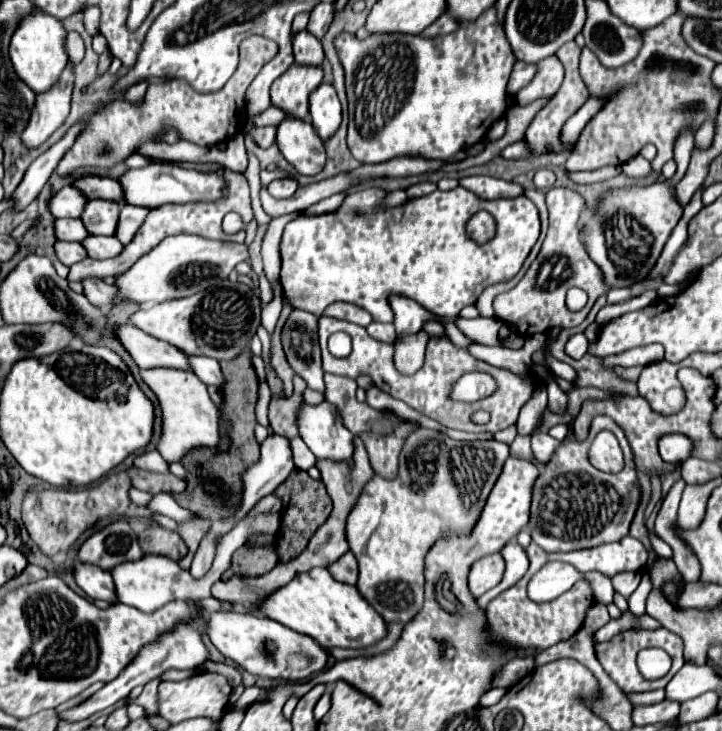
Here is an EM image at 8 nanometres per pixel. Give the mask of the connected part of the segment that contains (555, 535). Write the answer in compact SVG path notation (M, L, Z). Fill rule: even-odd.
M596 416L590 424L590 434L584 442L578 442L570 434L552 454L546 468L534 482L530 522L528 530L532 540L546 552L566 552L594 548L598 544L618 542L628 536L630 522L640 504L640 484L632 450L624 436L624 430L610 416ZM600 430L610 430L624 452L624 470L620 474L606 474L596 470L588 462L588 448Z

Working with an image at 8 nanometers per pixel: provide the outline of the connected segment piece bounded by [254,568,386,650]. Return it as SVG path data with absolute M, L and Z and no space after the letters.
M312 568L308 572L302 572L284 588L258 600L254 604L254 610L288 626L294 632L314 638L324 650L330 650L334 646L362 648L378 642L386 634L384 620L360 596L358 588L336 582L326 568Z

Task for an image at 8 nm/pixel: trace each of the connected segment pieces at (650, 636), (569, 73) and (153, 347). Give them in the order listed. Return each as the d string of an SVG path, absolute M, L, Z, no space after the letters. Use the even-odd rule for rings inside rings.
M660 628L660 630L630 630L630 632L624 632L624 634L618 634L614 636L610 642L604 642L604 644L598 644L596 646L596 656L602 664L602 668L608 672L608 676L618 684L618 688L624 692L624 694L632 694L632 692L648 692L648 690L656 690L656 688L666 688L666 684L672 680L672 676L682 668L685 664L684 660L684 643L681 638L678 638L676 634L668 632L666 628ZM642 648L662 648L664 652L668 652L668 656L672 658L672 668L670 672L660 678L660 680L646 680L642 678L642 674L638 672L636 668L636 656L638 656L638 650Z
M568 42L562 48L558 48L558 52L554 54L562 66L564 66L564 82L560 86L560 90L556 92L556 96L550 98L550 102L532 118L528 130L526 130L526 144L528 148L532 148L532 156L542 156L542 154L558 154L558 152L570 152L574 148L574 144L564 144L560 140L560 132L564 122L590 98L590 92L586 88L586 84L582 82L580 74L578 74L578 58L580 58L580 48L576 46L576 42Z
M132 324L114 328L114 338L126 348L138 368L182 368L188 370L188 358L172 344L158 340Z

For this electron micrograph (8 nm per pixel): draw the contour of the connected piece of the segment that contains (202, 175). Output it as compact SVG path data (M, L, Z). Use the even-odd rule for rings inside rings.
M170 162L164 164L150 164L136 170L126 170L120 178L120 188L124 192L124 204L142 206L142 208L158 208L168 202L184 204L184 202L198 202L198 200L218 200L226 190L226 182L220 172L200 172L200 170L186 170L174 166Z

